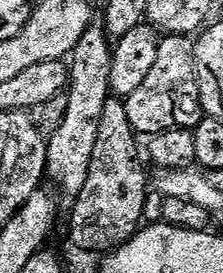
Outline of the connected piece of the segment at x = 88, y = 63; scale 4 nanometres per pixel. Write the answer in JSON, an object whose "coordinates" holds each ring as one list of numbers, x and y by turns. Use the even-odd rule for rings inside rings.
{"coordinates":[[92,23,81,35,81,43,71,52,69,58,69,88,67,112,56,133,47,141,46,176,59,184,58,192,64,198,75,199,85,185,89,165,93,160,93,149,97,144,98,127,105,110,107,98,112,96,111,58,113,45,102,24]]}

